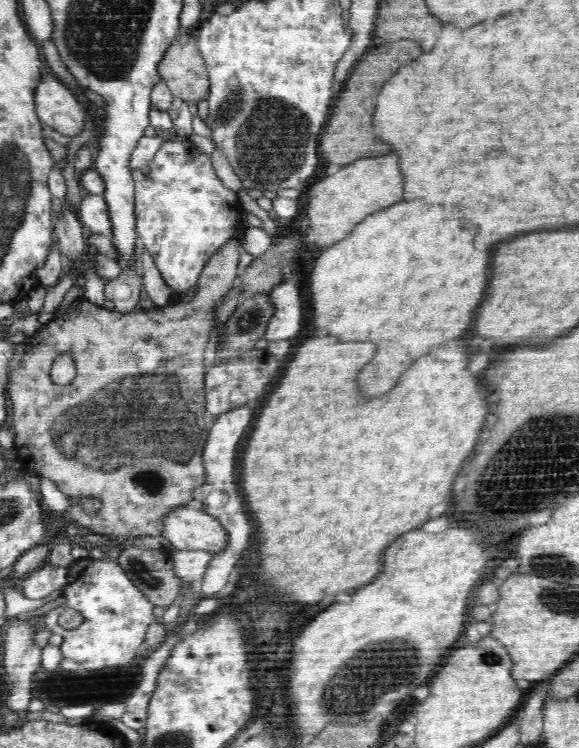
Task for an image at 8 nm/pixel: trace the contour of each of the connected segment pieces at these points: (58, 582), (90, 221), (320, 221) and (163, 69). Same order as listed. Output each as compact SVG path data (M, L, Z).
M44 564L42 568L25 575L20 591L27 599L39 599L50 596L54 590L62 589L68 576L67 568Z
M90 194L82 200L79 211L79 220L82 225L90 229L90 234L111 235L114 231L110 210L103 194Z
M386 154L380 158L361 157L341 166L336 173L326 175L314 183L308 192L306 216L310 220L310 226L305 232L308 248L315 245L322 250L336 244L336 240L342 240L372 212L378 212L380 208L388 208L388 204L396 204L396 200L402 200L402 192L404 176L400 174L396 154Z
M194 31L175 39L163 55L158 71L171 93L188 104L197 104L198 100L208 98L209 74Z

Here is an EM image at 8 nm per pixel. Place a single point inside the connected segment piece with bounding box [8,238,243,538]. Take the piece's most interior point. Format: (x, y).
(161, 413)

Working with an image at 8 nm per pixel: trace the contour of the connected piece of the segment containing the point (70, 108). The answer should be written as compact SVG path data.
M44 78L36 88L36 112L42 124L64 136L76 136L84 130L82 102L58 80Z

